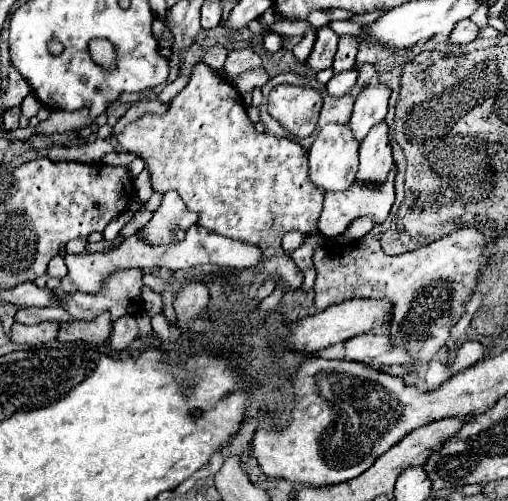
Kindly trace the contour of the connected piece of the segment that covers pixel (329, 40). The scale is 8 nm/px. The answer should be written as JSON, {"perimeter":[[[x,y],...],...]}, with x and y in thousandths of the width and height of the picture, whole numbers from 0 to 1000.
{"perimeter":[[[640,50],[640,54],[632,54],[624,62],[620,94],[616,94],[616,102],[612,102],[608,118],[604,118],[604,130],[612,134],[616,146],[652,134],[659,102],[663,102],[663,82],[667,82],[667,70],[648,50]]]}

